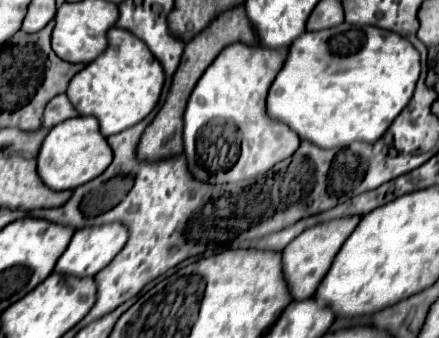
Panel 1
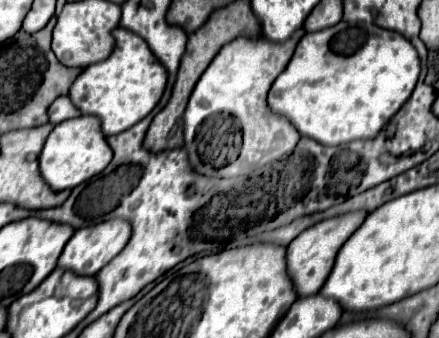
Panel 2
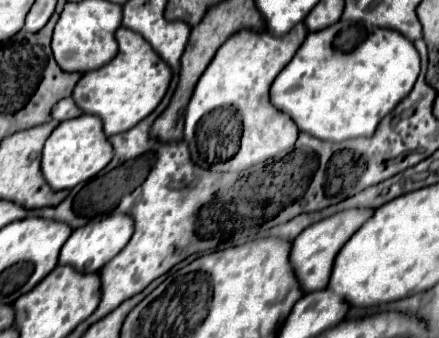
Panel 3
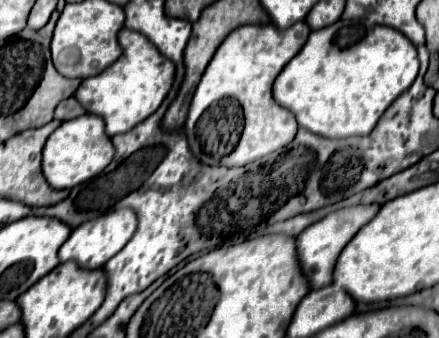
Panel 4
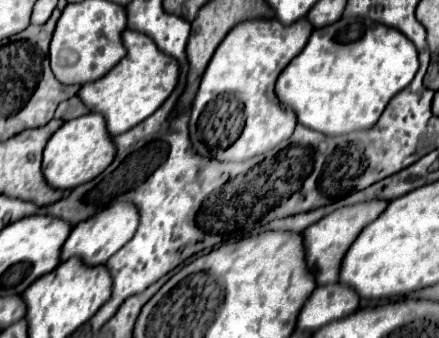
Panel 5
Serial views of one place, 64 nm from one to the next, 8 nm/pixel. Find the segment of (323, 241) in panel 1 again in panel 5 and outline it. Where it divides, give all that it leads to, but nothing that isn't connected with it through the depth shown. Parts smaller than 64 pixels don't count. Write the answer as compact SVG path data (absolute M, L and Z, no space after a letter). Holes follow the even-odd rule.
M370 200L370 202L358 202L354 206L344 206L304 230L302 236L304 236L304 244L306 244L306 262L308 262L310 272L316 276L318 284L338 282L342 258L346 256L348 248L358 238L358 234L386 210L386 206L388 206L388 202L384 202L384 200Z

